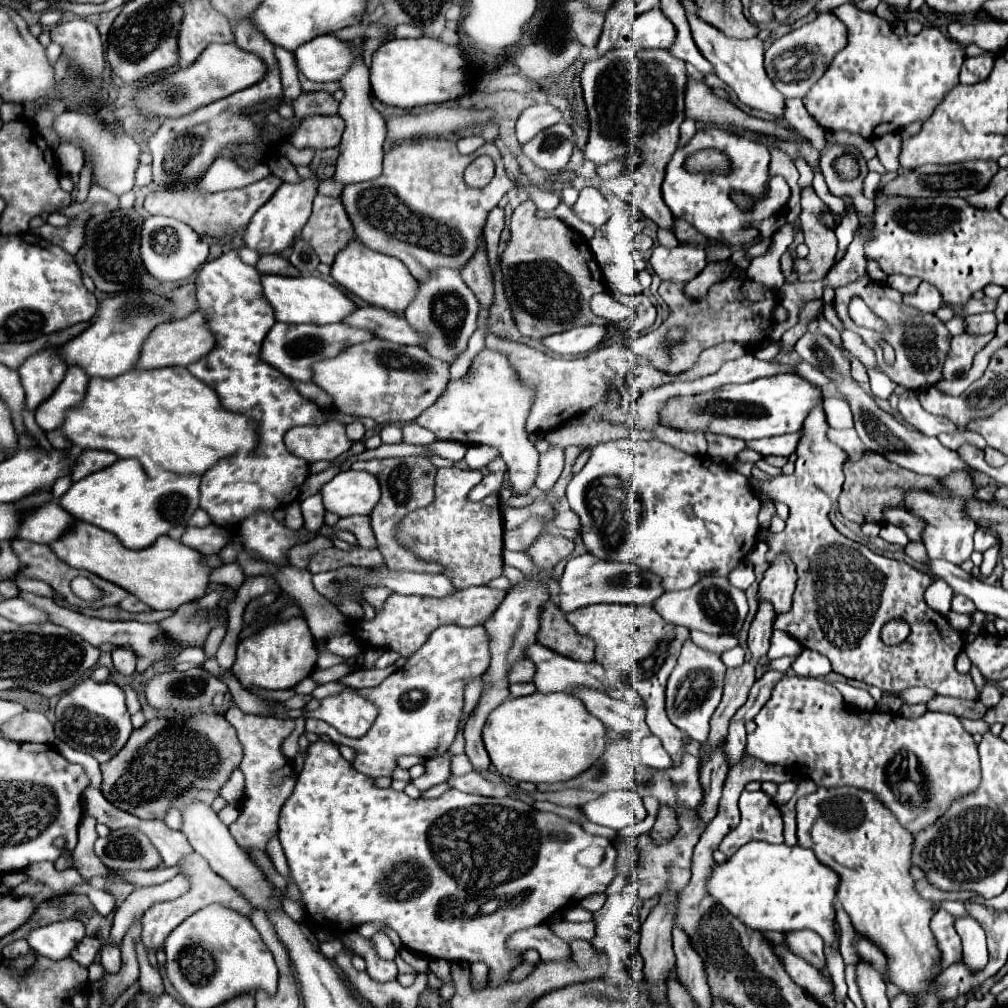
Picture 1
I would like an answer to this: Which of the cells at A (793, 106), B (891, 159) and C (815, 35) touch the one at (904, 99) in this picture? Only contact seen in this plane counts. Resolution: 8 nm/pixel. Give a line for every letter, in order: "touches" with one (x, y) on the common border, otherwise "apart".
A: touches (812, 115)
B: touches (886, 134)
C: touches (834, 55)

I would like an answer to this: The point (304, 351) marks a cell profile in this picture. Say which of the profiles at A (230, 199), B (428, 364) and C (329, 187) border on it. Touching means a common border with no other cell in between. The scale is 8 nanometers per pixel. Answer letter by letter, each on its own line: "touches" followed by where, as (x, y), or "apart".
A: apart
B: touches (336, 355)
C: apart

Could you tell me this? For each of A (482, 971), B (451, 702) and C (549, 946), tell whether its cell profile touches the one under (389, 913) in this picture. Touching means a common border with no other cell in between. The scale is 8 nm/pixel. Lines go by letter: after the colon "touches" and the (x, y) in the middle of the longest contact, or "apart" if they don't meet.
A: touches (486, 964)
B: touches (361, 772)
C: touches (515, 932)

